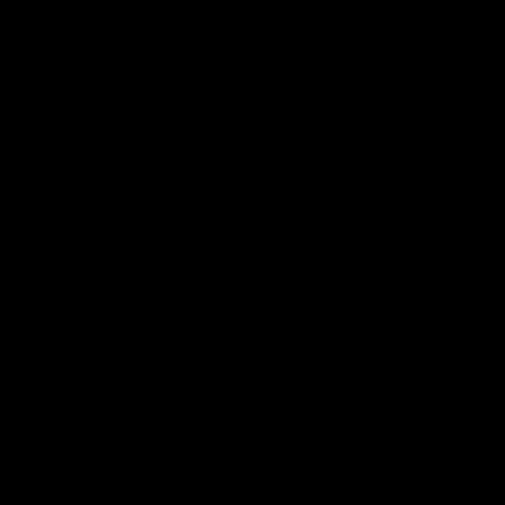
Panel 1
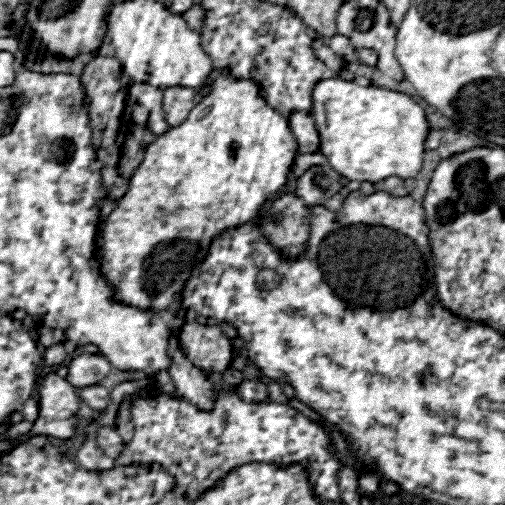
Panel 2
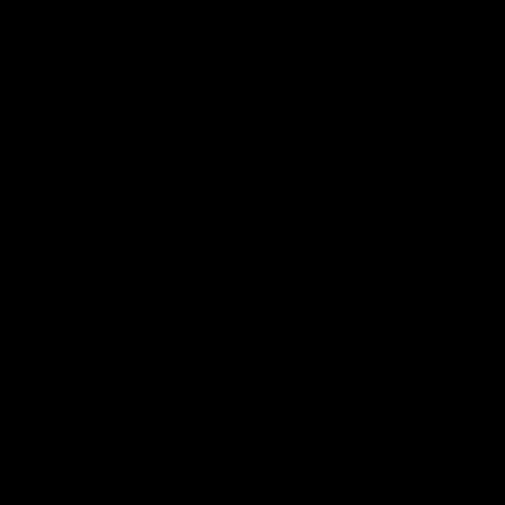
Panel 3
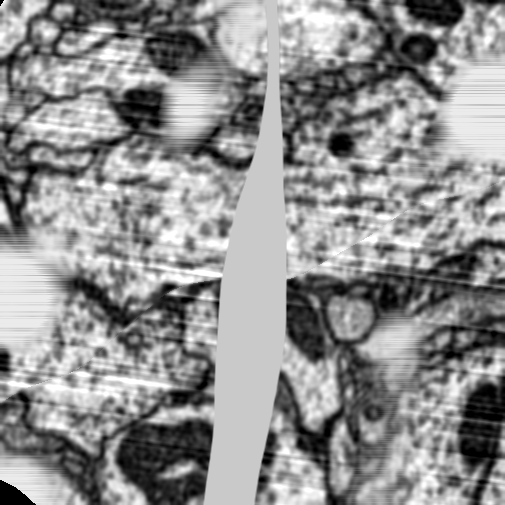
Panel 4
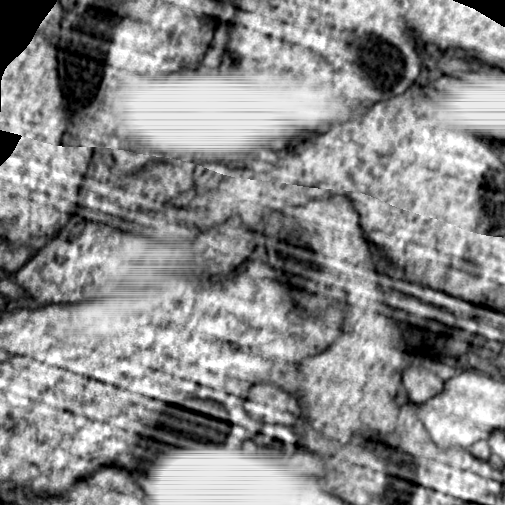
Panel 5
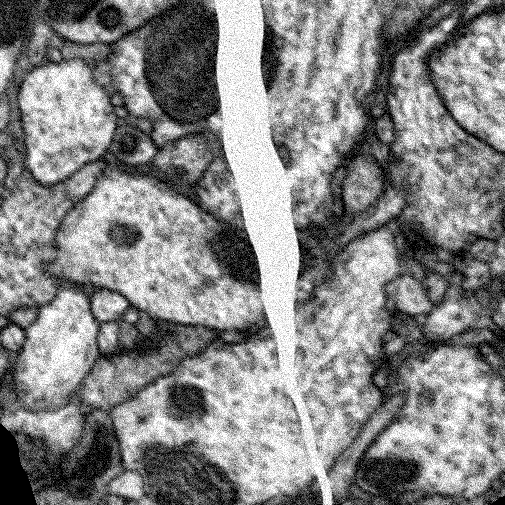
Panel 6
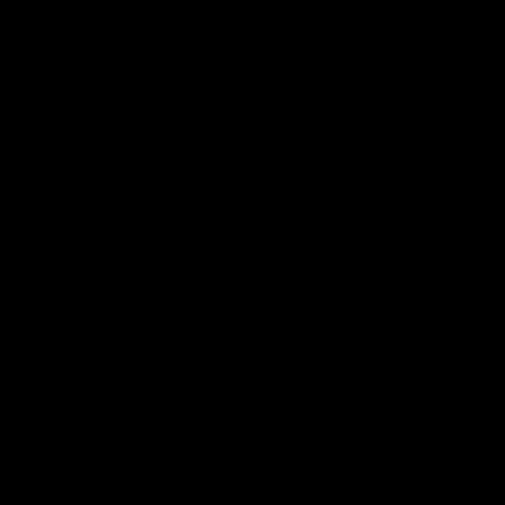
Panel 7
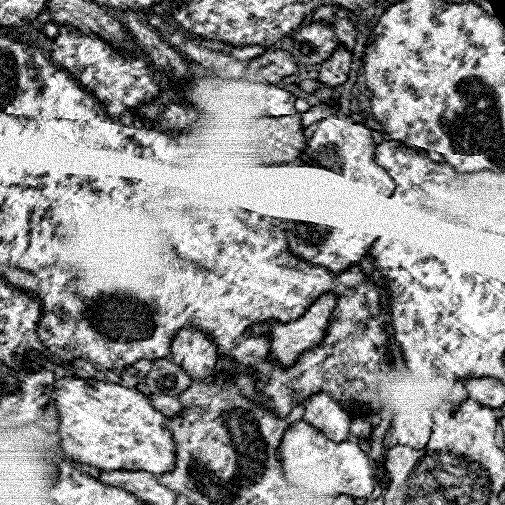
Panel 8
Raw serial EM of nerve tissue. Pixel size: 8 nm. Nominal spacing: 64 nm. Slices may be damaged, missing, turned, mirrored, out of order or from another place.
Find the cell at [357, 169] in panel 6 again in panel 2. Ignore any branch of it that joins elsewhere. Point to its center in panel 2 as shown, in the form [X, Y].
[210, 350]

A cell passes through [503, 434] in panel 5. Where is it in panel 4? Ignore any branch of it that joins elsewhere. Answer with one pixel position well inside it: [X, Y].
[15, 113]

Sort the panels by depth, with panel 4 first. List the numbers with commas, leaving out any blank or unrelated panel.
4, 8, 5, 2, 6

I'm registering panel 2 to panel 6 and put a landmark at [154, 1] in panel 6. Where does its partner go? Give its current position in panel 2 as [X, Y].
[447, 256]

